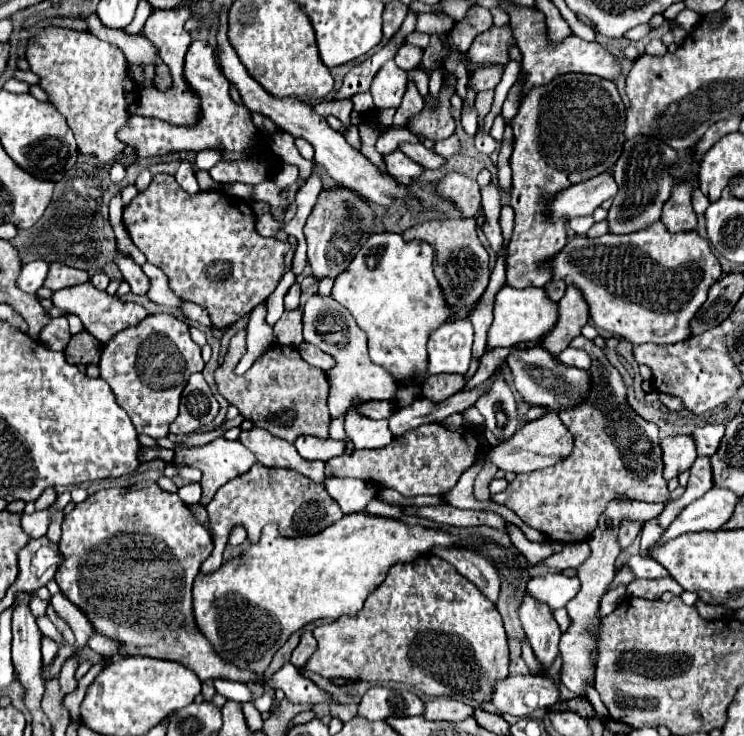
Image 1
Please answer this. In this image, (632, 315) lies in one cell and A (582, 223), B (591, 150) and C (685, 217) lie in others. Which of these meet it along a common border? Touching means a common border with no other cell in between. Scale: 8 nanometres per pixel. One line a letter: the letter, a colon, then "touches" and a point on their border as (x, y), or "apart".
A: touches (587, 232)
B: touches (553, 258)
C: touches (673, 232)

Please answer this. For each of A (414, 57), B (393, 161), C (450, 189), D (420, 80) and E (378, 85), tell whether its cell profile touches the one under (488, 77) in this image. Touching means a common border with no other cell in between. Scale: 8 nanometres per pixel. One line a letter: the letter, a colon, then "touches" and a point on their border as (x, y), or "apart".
A: apart
B: apart
C: apart
D: apart
E: apart

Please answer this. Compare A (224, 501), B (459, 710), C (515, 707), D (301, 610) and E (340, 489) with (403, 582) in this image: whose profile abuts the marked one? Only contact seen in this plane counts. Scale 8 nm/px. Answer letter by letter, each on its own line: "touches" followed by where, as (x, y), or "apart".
A: apart
B: touches (454, 698)
C: touches (495, 683)
D: touches (379, 584)
E: apart

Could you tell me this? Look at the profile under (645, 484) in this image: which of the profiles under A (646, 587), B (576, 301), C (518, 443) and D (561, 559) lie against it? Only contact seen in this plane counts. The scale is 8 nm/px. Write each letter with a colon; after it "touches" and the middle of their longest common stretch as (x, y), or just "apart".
A: apart
B: touches (573, 338)
C: touches (559, 460)
D: touches (575, 542)

